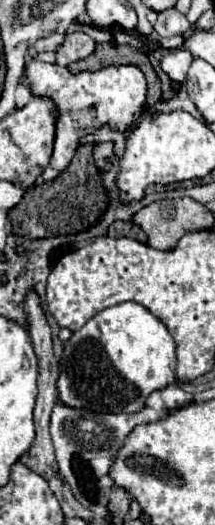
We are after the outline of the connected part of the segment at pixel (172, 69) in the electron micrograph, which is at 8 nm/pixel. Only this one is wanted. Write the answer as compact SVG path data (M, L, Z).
M178 50L174 54L168 54L162 66L166 74L186 74L190 64L192 64L192 54L188 50Z

